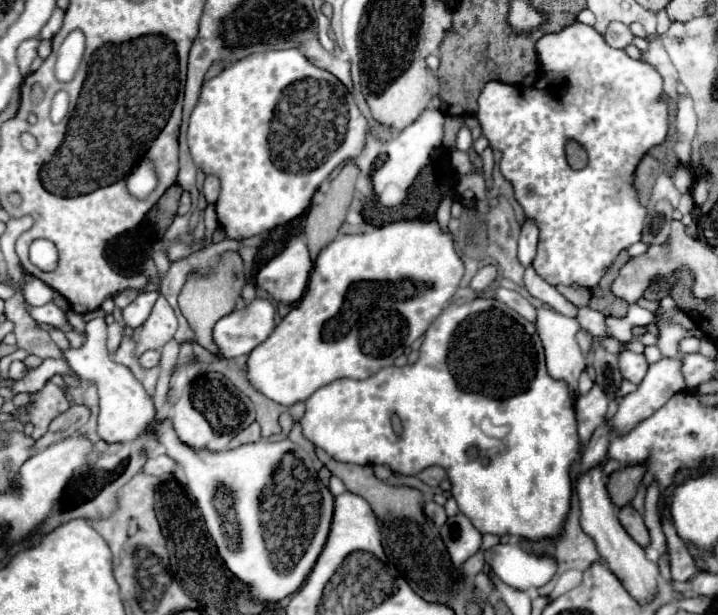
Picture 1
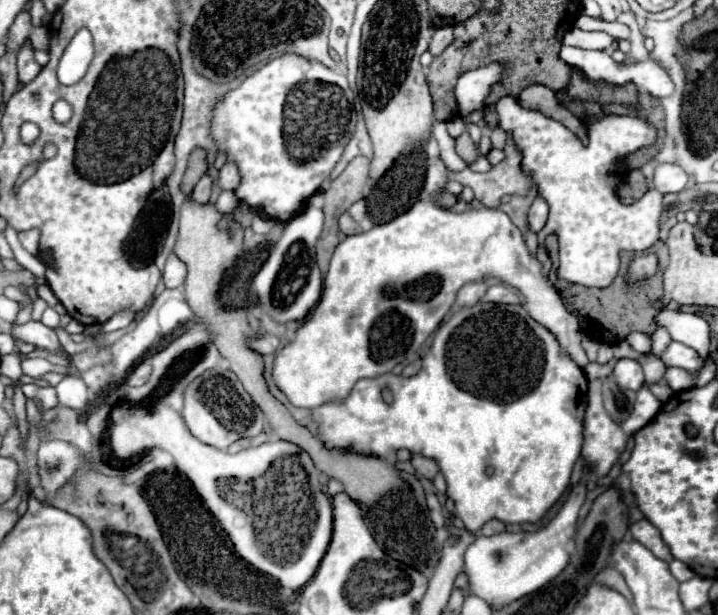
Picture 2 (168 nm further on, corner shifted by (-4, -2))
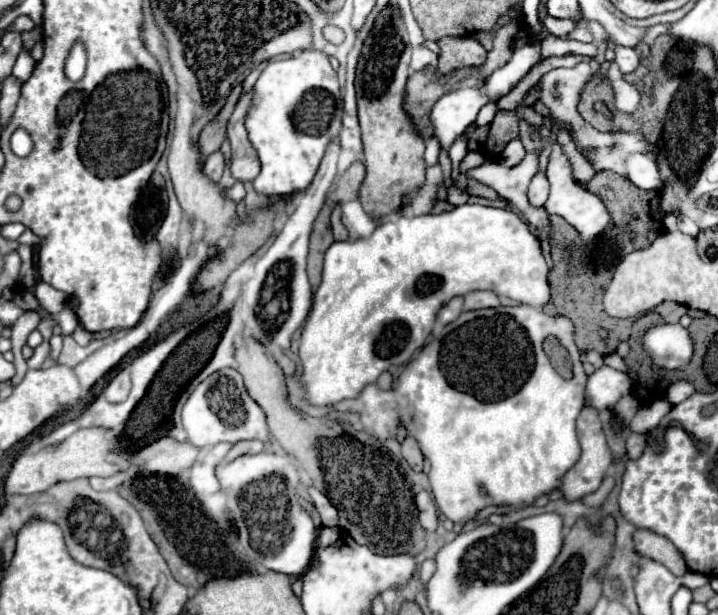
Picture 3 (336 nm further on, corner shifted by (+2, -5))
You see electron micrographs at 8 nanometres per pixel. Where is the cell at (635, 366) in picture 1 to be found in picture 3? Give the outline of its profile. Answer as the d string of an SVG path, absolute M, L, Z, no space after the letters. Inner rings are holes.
M601 366L587 378L585 404L603 412L605 408L613 408L621 396L631 392L631 380L625 372L613 370L609 366Z

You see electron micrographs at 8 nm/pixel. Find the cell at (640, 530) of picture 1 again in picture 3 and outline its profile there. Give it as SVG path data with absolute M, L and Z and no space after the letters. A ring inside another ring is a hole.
M637 530L635 532L635 550L641 556L667 566L675 576L683 576L689 570L689 568L685 568L685 560L681 560L681 552L677 552L675 544L655 532Z

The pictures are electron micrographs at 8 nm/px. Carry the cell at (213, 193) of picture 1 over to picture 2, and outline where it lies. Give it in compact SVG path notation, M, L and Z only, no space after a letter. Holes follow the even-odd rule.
M225 163L219 171L219 179L217 179L217 185L223 189L223 191L231 191L235 189L239 183L239 173L237 173L237 167L233 163Z

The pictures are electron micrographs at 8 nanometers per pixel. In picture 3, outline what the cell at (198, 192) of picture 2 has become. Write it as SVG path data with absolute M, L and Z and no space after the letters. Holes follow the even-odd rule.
M217 150L217 152L213 152L213 154L207 158L207 162L205 162L205 174L207 174L213 182L217 182L217 180L221 178L223 170L225 170L225 156L223 156L221 150Z

